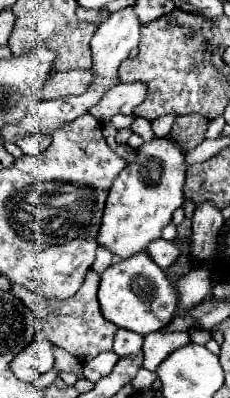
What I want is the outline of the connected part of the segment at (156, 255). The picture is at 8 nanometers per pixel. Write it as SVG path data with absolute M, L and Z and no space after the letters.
M157 238L157 240L149 242L149 246L147 246L145 252L147 252L147 254L155 260L155 264L161 266L163 270L165 270L167 266L171 266L171 264L175 262L175 258L179 256L179 250L173 246L173 242L163 240L163 238Z

